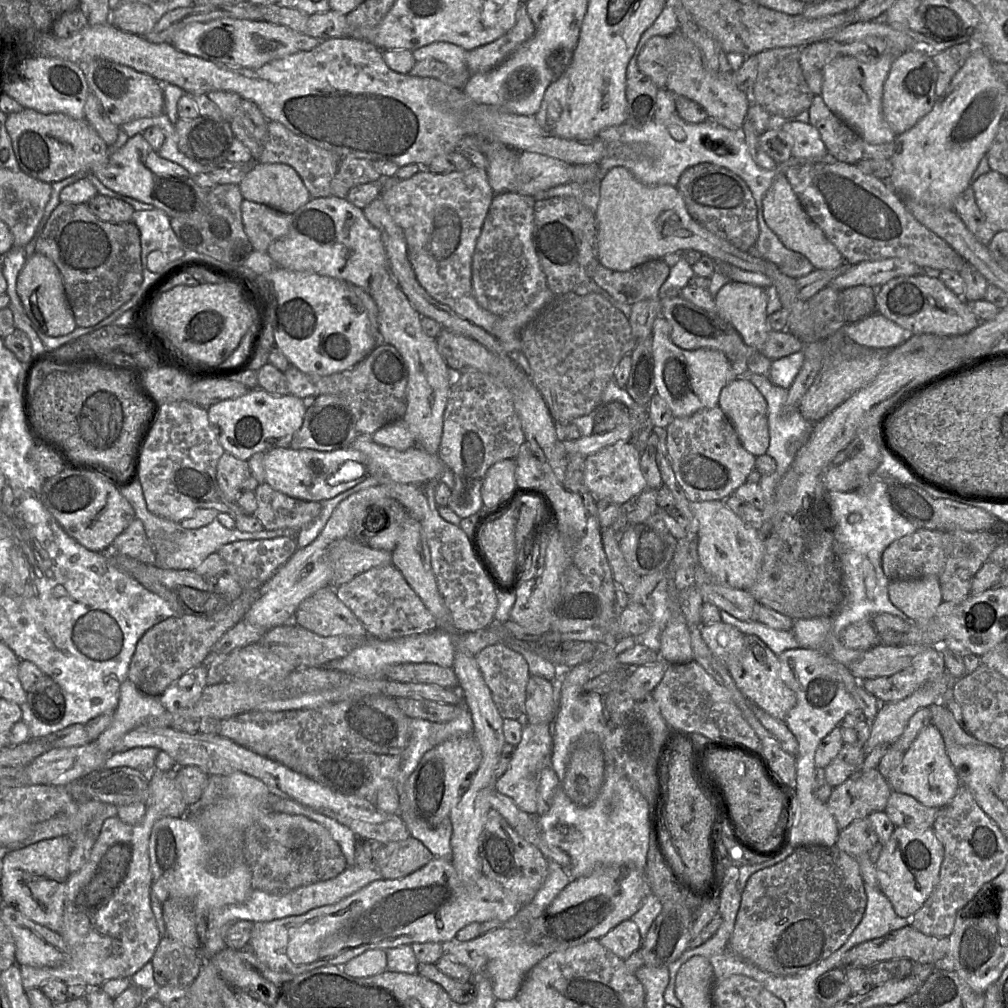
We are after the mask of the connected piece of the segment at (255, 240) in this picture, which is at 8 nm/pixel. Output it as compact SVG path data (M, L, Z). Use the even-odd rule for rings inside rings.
M246 199L241 212L245 232L254 250L267 252L271 243L288 233L292 214Z

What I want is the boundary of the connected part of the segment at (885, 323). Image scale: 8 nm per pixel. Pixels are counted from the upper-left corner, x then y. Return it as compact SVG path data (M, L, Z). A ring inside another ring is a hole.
M880 313L845 322L843 332L848 339L871 349L892 349L909 338L904 328Z

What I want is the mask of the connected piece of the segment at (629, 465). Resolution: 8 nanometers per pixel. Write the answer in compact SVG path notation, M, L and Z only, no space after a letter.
M621 441L586 456L583 484L596 502L606 499L618 505L624 504L647 488L641 472L638 450L631 441Z

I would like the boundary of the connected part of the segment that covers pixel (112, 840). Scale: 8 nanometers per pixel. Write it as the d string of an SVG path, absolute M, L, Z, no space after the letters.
M176 770L152 772L141 822L127 824L118 816L105 820L88 861L67 882L63 925L58 933L68 945L69 959L57 967L20 966L25 992L53 979L64 983L82 980L89 987L100 987L114 978L131 978L151 961L161 936L151 909L149 838L157 820L181 818L189 807L175 776Z

